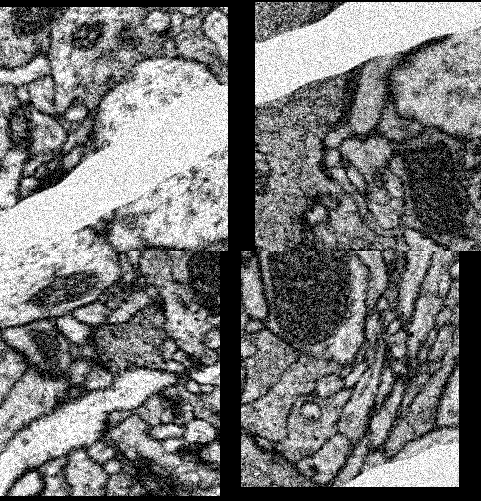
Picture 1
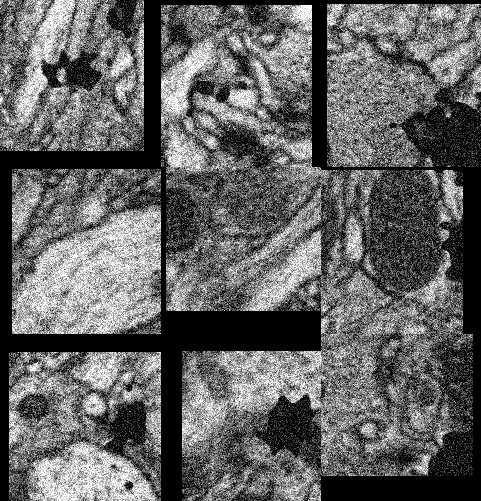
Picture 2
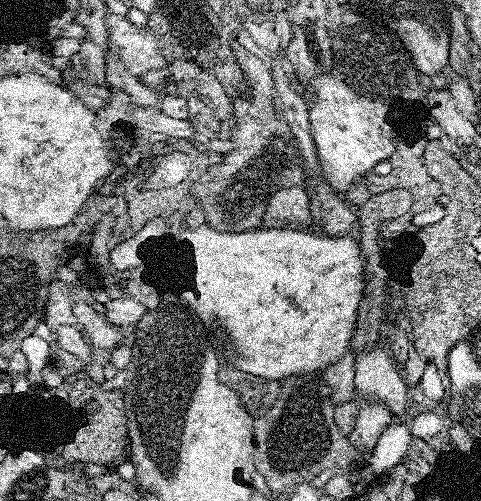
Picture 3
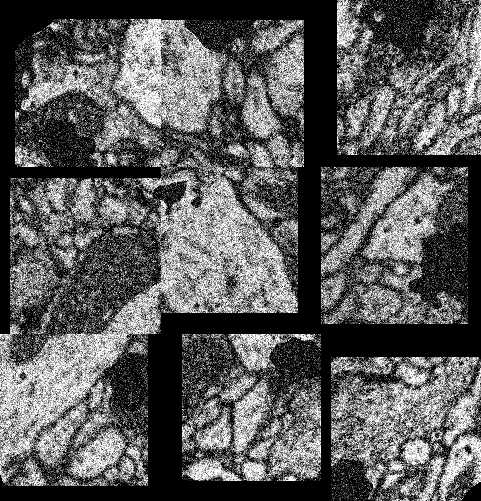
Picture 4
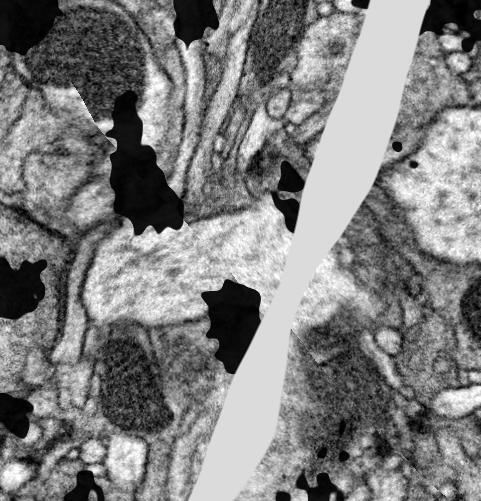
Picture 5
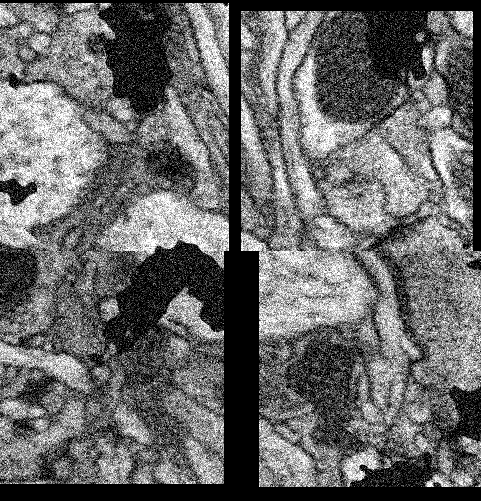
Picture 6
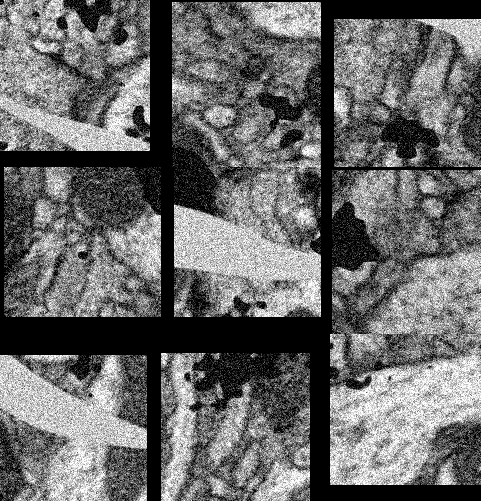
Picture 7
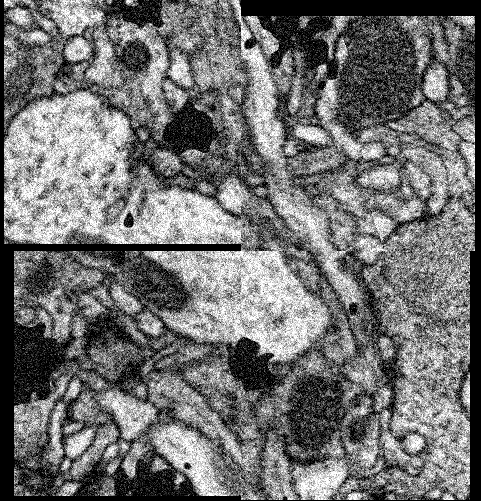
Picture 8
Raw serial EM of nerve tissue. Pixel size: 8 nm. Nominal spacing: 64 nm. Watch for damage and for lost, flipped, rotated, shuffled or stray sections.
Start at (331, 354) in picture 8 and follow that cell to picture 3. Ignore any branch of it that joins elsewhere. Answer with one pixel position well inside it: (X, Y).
(342, 376)

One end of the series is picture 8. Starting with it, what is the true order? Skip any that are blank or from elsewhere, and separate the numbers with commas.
8, 2, 1, 6, 5, 7, 4, 3

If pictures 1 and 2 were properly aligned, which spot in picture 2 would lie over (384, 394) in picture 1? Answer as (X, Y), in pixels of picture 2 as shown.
(23, 194)

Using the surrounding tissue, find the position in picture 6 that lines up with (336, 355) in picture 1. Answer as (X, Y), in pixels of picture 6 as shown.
(332, 142)

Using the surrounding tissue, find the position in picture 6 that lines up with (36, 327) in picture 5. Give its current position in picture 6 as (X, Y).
(436, 319)

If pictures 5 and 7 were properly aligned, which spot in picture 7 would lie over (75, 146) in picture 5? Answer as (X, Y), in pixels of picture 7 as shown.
(139, 298)

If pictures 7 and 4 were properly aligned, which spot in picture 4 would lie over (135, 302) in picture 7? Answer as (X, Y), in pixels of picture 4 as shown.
(385, 276)

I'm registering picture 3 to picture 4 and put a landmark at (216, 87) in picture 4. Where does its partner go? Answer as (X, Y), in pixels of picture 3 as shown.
(97, 123)

